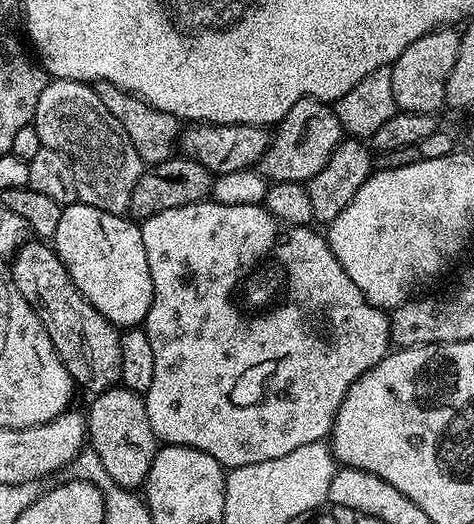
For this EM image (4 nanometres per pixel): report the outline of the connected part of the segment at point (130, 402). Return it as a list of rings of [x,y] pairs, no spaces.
[[[122,386],[100,391],[87,410],[89,440],[108,475],[121,487],[135,490],[142,487],[150,472],[159,440],[154,436],[147,417],[144,397]]]

